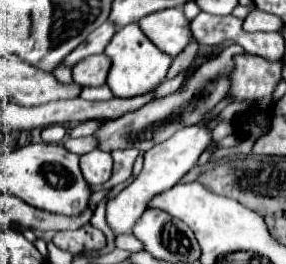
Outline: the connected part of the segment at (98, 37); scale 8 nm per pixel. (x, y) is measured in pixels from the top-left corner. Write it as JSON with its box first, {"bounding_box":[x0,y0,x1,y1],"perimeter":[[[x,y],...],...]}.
{"bounding_box":[64,22,116,66],"perimeter":[[[106,22],[104,26],[96,28],[96,30],[88,36],[88,40],[84,40],[84,44],[80,44],[72,54],[68,54],[66,60],[64,60],[64,64],[74,66],[76,62],[80,62],[80,60],[86,58],[86,56],[102,54],[114,34],[116,34],[116,26],[114,26],[112,22]]]}

